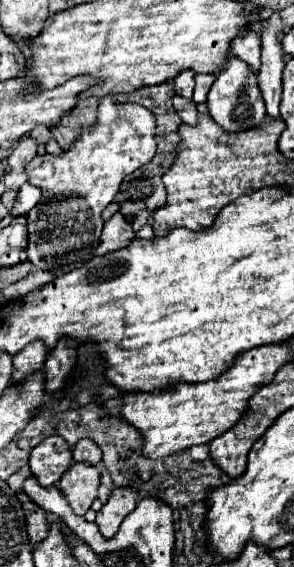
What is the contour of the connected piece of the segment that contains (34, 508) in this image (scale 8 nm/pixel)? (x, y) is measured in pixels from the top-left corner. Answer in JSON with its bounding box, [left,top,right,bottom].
[18,491,50,545]

